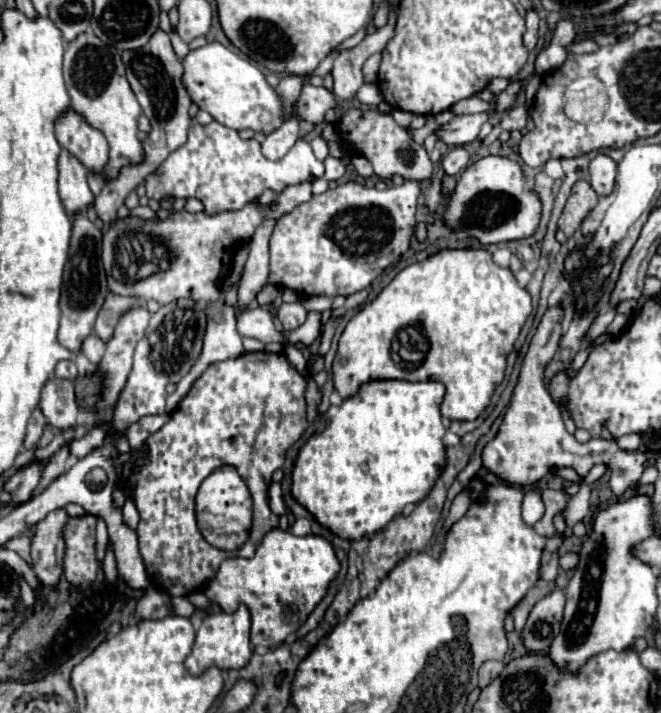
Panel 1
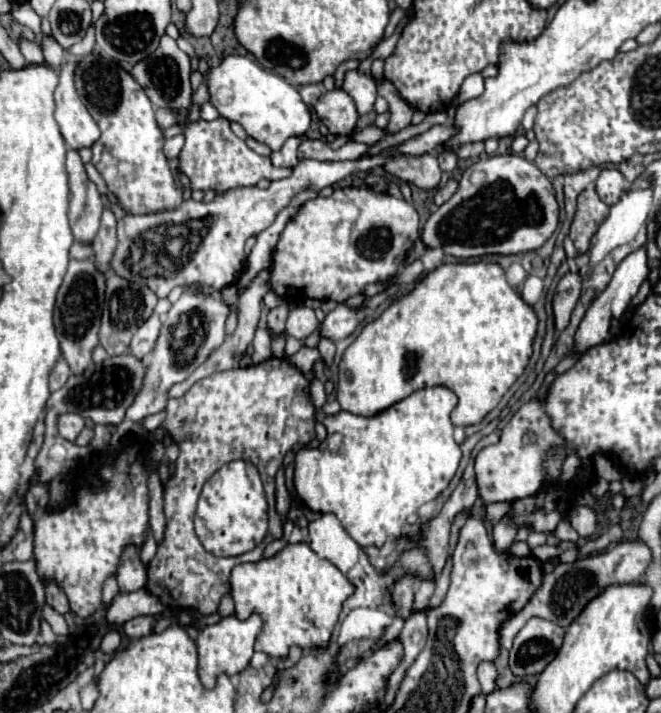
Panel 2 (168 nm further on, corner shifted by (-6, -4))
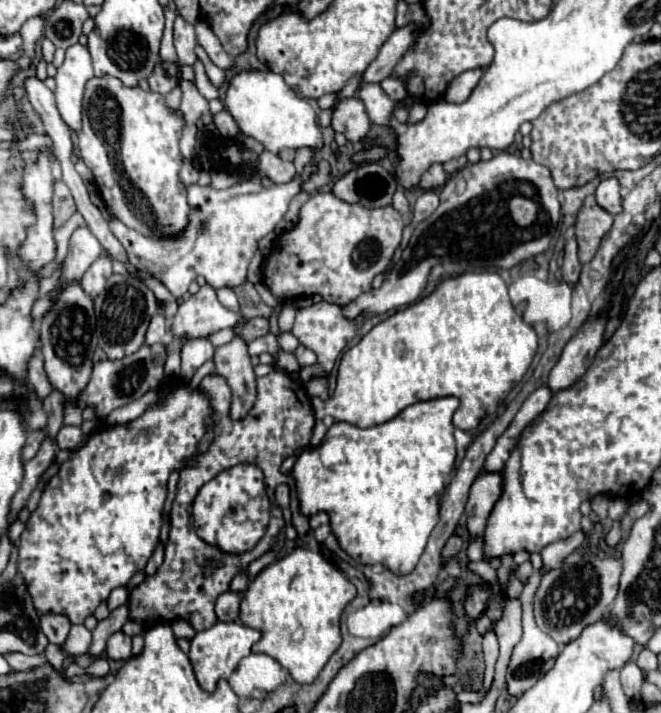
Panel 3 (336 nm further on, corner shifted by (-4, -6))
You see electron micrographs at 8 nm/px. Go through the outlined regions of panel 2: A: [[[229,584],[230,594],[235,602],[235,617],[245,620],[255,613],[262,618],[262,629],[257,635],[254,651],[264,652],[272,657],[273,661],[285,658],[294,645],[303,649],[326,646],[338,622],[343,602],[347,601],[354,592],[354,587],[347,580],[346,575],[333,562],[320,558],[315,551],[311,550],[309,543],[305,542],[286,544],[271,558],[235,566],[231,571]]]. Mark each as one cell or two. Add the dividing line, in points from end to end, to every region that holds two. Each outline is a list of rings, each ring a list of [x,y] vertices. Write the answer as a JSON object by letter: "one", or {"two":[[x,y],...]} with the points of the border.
{"A":"one"}

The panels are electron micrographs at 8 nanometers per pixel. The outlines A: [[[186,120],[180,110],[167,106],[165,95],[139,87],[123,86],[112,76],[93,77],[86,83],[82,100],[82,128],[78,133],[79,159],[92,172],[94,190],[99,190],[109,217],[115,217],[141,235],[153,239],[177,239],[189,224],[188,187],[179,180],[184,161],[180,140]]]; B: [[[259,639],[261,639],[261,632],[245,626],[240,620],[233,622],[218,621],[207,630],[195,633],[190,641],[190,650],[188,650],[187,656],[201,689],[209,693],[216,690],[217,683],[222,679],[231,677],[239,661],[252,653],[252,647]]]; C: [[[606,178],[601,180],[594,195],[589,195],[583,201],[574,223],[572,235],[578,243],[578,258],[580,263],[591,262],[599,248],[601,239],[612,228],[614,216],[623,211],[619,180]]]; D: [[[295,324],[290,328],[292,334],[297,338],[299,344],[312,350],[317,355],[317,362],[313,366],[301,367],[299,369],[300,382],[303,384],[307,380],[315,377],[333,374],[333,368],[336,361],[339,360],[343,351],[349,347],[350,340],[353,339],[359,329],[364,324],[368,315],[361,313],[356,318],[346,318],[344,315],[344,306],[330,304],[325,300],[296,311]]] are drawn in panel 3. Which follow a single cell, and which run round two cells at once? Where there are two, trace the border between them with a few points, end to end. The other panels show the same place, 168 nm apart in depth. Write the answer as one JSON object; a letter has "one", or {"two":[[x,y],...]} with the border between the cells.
{"A":"one","B":"one","C":{"two":[[594,195],[595,200],[613,217]]},"D":"one"}

